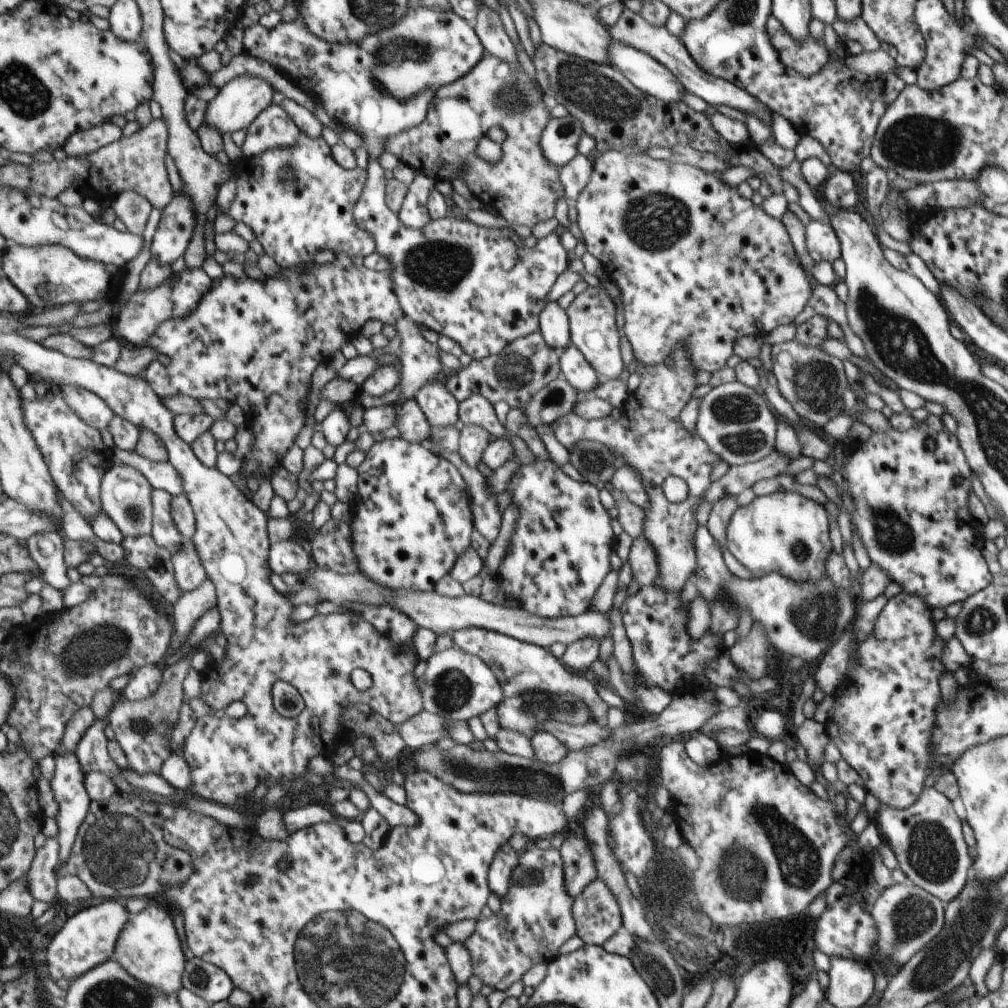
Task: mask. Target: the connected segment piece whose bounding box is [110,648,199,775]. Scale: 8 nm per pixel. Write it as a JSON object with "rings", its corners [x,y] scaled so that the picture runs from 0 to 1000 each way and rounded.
{"rings":[[[196,643],[177,659],[164,664],[164,677],[147,694],[129,695],[127,692],[118,691],[116,697],[109,708],[109,717],[114,725],[116,734],[127,750],[129,762],[139,766],[139,768],[161,768],[161,762],[165,756],[173,750],[172,730],[177,715],[179,714],[179,704],[185,695],[183,688],[183,675],[188,669],[192,651],[196,649]]]}

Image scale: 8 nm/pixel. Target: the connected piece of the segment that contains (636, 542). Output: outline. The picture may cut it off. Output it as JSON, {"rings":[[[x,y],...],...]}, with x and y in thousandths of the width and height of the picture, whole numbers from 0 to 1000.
{"rings":[[[639,532],[628,535],[628,541],[621,558],[627,563],[629,577],[636,583],[649,579],[655,571],[653,552],[651,552],[647,540]]]}

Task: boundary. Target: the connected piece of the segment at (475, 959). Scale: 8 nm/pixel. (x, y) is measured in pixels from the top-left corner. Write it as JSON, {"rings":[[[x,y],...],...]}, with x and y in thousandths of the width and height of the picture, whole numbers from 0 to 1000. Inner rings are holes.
{"rings":[[[527,837],[515,846],[514,859],[506,871],[506,883],[497,891],[496,905],[488,907],[486,911],[472,915],[472,925],[461,933],[460,938],[464,940],[468,949],[468,962],[480,976],[502,982],[510,974],[532,956],[548,954],[554,948],[554,942],[567,929],[574,925],[572,913],[568,907],[569,891],[563,882],[561,869],[561,853],[555,842],[535,842]]]}

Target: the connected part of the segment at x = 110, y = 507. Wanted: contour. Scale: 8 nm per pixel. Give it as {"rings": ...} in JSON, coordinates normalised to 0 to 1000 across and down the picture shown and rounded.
{"rings":[[[117,460],[110,462],[101,481],[101,498],[103,507],[119,522],[125,533],[151,531],[153,528],[154,502],[153,480],[149,474],[133,462]]]}

